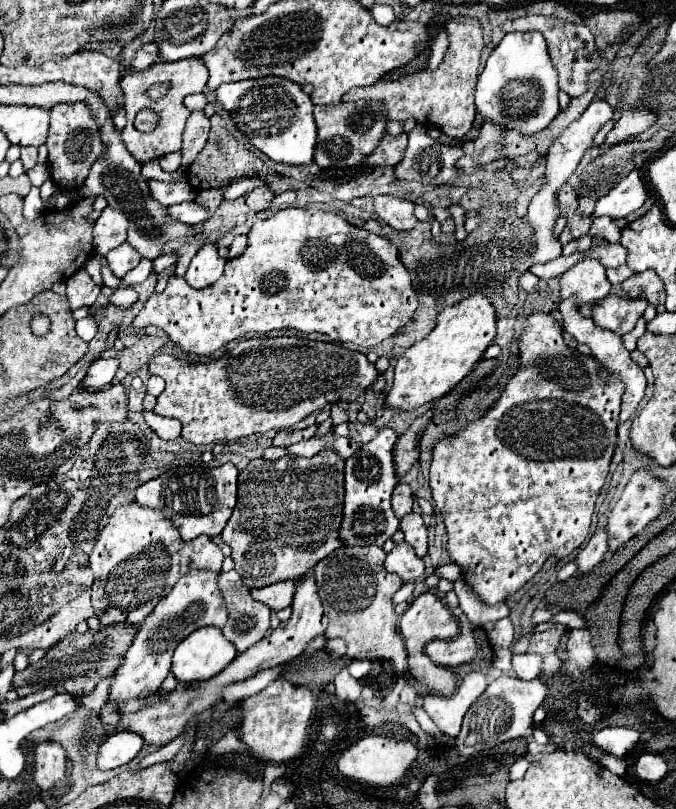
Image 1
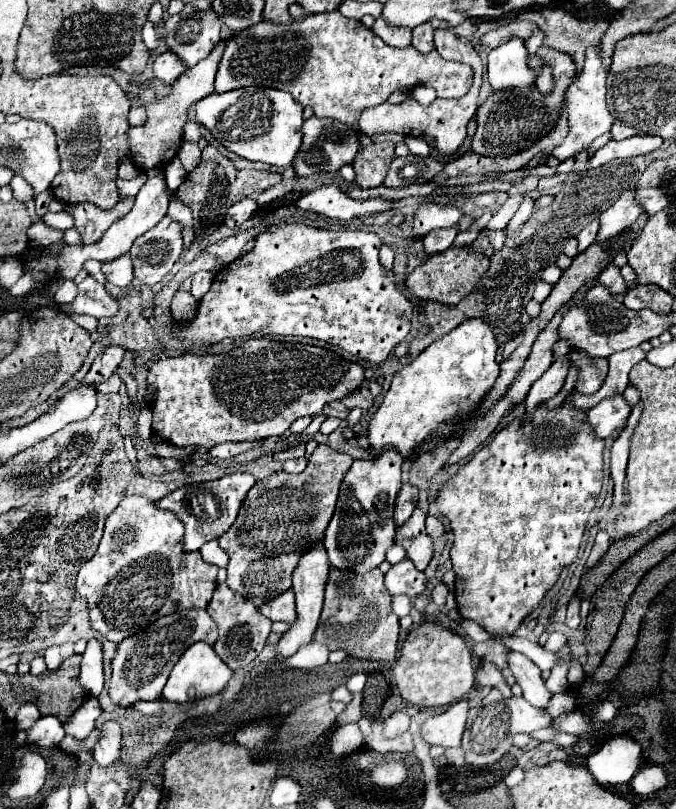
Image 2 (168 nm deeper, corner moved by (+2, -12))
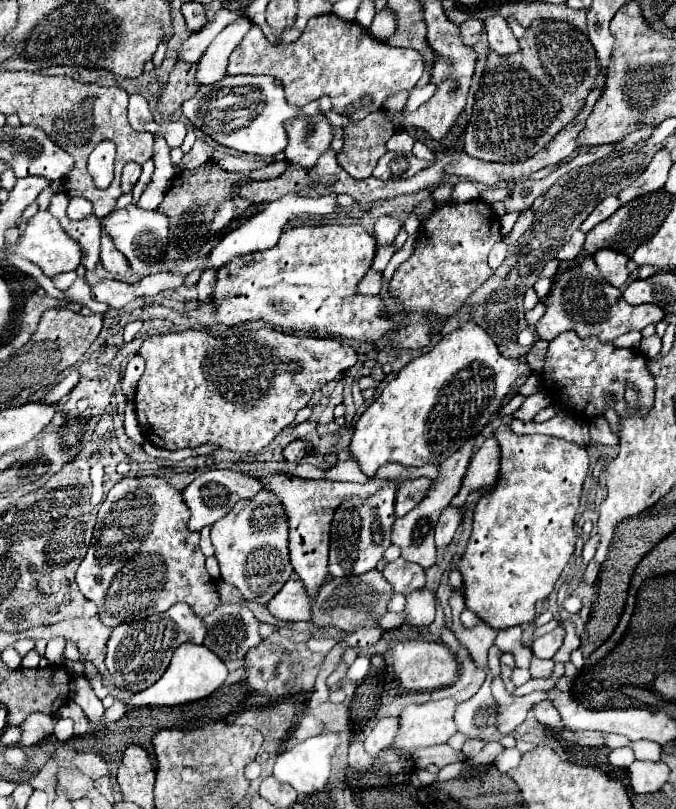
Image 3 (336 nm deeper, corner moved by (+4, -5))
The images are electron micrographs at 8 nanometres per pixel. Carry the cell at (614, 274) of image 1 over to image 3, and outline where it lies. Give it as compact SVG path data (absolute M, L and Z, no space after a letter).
M600 248L594 252L594 262L598 266L598 270L602 272L602 276L612 284L612 286L624 286L624 282L628 280L628 256L610 248Z

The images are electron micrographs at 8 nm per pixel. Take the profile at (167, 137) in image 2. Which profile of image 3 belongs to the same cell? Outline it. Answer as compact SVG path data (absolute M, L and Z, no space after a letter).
M240 18L238 22L226 26L226 30L218 34L218 38L214 38L214 42L208 46L206 54L198 62L198 86L216 84L226 76L228 58L234 52L234 48L242 42L250 26L252 24L248 18Z

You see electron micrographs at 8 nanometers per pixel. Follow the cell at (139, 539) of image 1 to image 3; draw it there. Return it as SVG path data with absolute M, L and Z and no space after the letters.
M122 478L106 496L98 510L94 536L86 558L76 572L80 592L92 600L100 610L100 620L116 628L120 622L142 620L150 614L168 610L176 602L186 602L200 618L208 616L218 604L218 586L204 568L204 554L200 550L200 532L188 530L190 508L182 492L170 486L164 478Z

